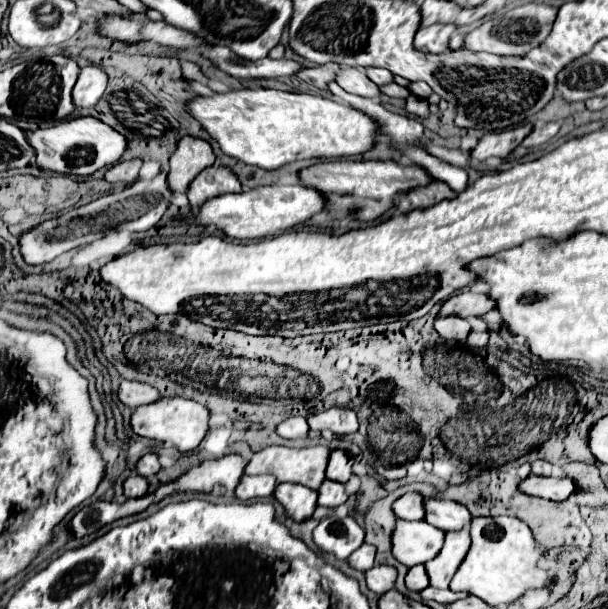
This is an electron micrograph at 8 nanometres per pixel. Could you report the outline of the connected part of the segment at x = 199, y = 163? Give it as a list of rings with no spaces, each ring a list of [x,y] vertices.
[[[182,137],[178,141],[178,149],[170,157],[168,171],[168,187],[172,193],[186,193],[190,183],[198,173],[206,167],[214,165],[212,147],[196,137]]]

